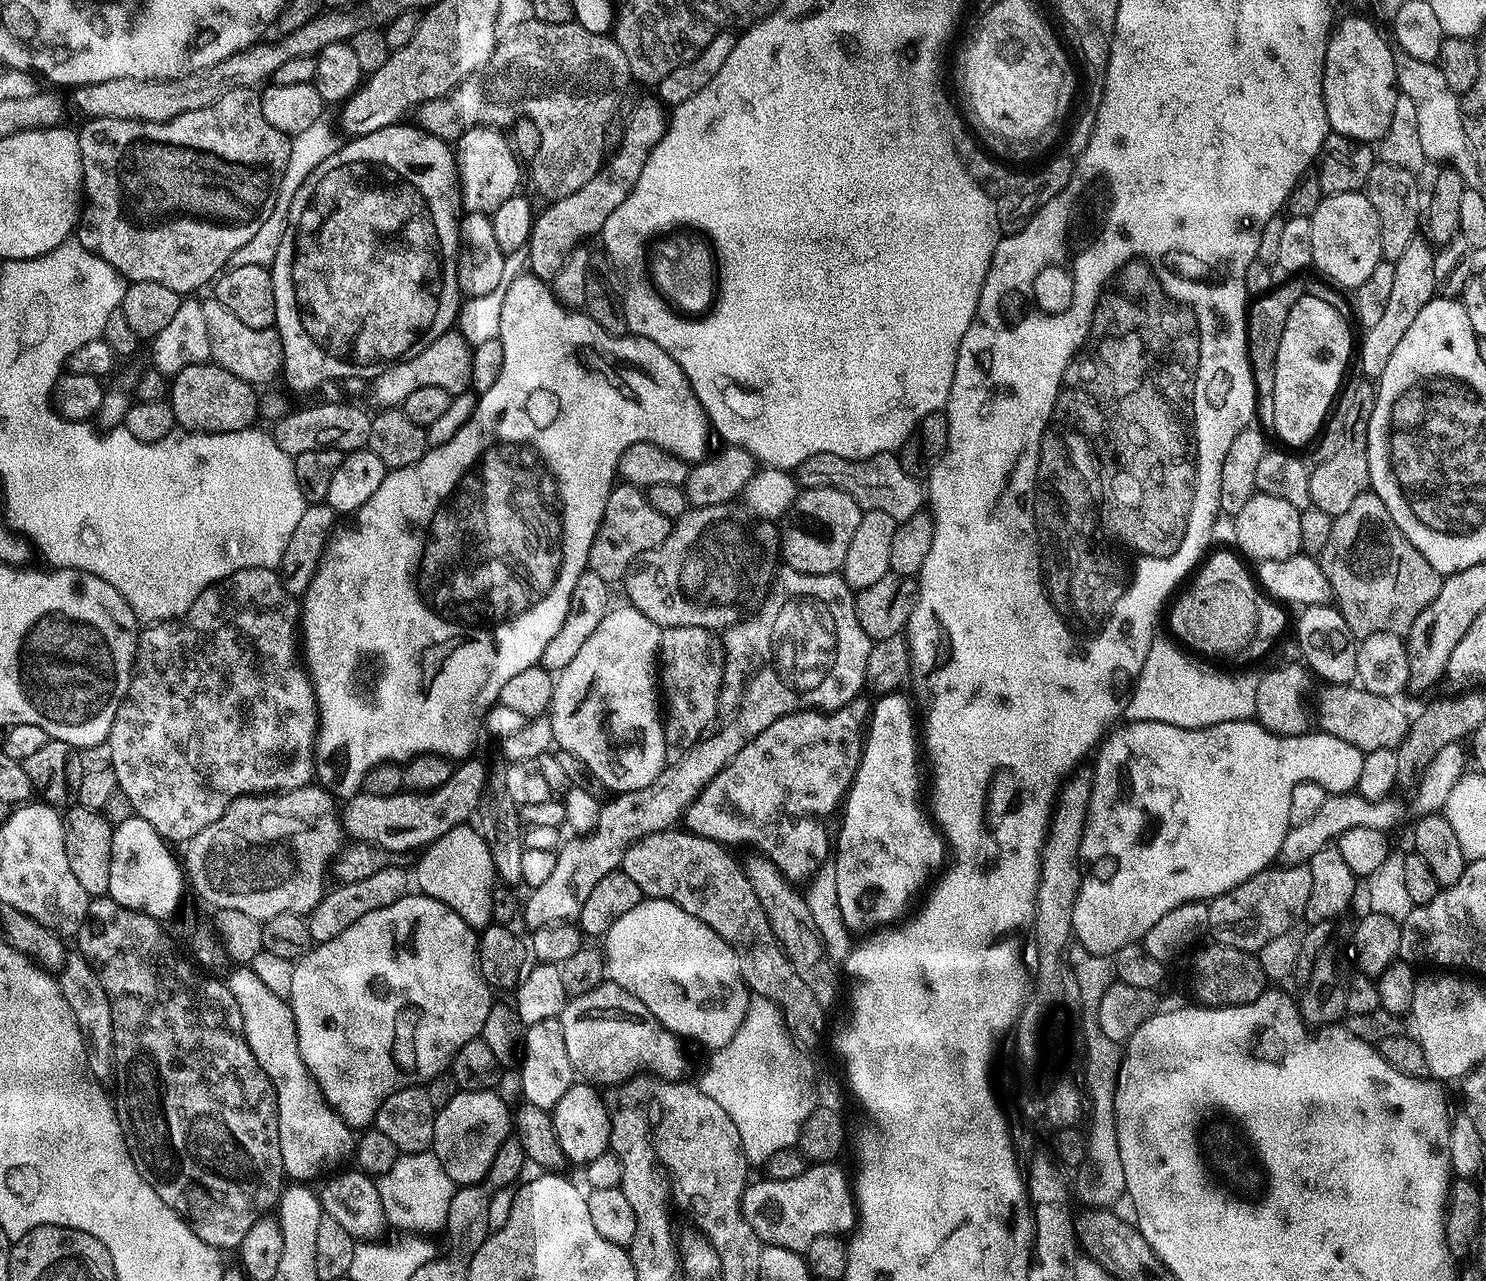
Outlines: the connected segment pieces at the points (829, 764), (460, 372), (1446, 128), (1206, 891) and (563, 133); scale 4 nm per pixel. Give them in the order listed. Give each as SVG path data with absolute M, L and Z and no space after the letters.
M867 695L855 696L849 704L835 710L809 710L795 712L770 722L758 738L746 742L738 754L707 784L685 810L682 824L695 836L710 838L725 846L745 844L757 848L765 861L772 864L789 882L811 881L830 856L828 819L837 815L843 805L852 779L864 752L866 725L870 719L870 700Z
M449 330L430 342L426 350L414 354L414 358L401 360L399 364L385 368L381 376L375 377L374 385L376 384L376 396L381 400L381 405L400 406L413 390L419 390L422 386L442 386L442 390L455 394L465 391L471 382L472 348L465 343L459 331Z
M1401 55L1398 60L1396 74L1397 89L1414 106L1418 113L1418 135L1422 141L1422 150L1429 161L1444 160L1446 162L1452 152L1466 145L1466 134L1462 130L1462 118L1460 117L1460 96L1450 90L1446 82L1446 74L1435 64L1426 64L1421 60L1412 60L1410 57Z
M1255 719L1218 722L1205 728L1183 728L1170 726L1166 722L1137 720L1113 727L1103 737L1095 753L1096 772L1091 773L1092 797L1088 803L1088 821L1084 827L1080 847L1080 862L1084 869L1080 893L1074 906L1072 931L1075 939L1082 946L1086 946L1086 950L1111 957L1118 950L1122 950L1122 946L1143 941L1150 926L1154 926L1154 922L1159 922L1164 915L1170 914L1170 910L1188 904L1192 900L1207 902L1218 894L1246 882L1246 878L1258 874L1279 857L1282 838L1286 838L1290 827L1290 793L1294 790L1294 786L1298 786L1298 782L1309 780L1321 784L1324 791L1329 794L1351 793L1361 777L1364 755L1365 753L1350 746L1350 742L1342 742L1342 738L1334 738L1319 730L1309 730L1302 736L1279 736L1263 728Z
M533 18L522 22L497 43L488 65L479 75L468 76L453 92L423 105L422 127L439 140L455 142L471 128L508 126L518 116L530 117L542 134L538 164L552 168L554 179L568 180L568 184L544 184L540 192L545 196L545 201L561 200L566 198L566 194L574 194L574 190L582 190L582 186L586 186L586 182L590 182L601 164L605 163L608 119L619 109L616 107L620 104L620 95L632 83L630 62L626 62L626 54L622 54L611 35L591 32L575 22L551 24Z

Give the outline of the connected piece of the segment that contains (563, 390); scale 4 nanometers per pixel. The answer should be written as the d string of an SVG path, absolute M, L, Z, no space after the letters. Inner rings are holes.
M531 274L523 275L513 280L511 277L504 288L498 337L502 342L502 370L498 374L498 382L494 382L490 390L479 393L474 414L466 426L450 438L450 442L429 448L418 462L405 468L393 468L385 475L382 486L374 490L370 502L355 512L356 525L353 528L341 527L329 540L320 568L304 591L304 656L308 661L318 709L314 776L321 785L330 786L332 795L337 798L355 796L362 789L366 770L387 760L407 762L424 752L449 758L464 758L471 753L468 751L472 748L478 721L499 701L502 686L506 686L506 682L510 682L510 678L515 678L521 670L537 667L542 650L546 650L550 638L554 638L562 622L566 622L574 586L588 567L590 546L598 534L598 526L606 510L606 498L610 498L612 493L625 450L645 440L689 462L705 459L704 447L710 437L710 425L696 403L688 380L670 354L641 336L610 335L583 311L565 308L545 281Z

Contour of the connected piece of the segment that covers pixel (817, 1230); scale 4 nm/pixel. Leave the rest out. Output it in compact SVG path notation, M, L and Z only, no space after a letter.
M813 1163L798 1178L785 1180L753 1179L744 1190L740 1205L744 1211L746 1222L754 1230L754 1234L765 1245L773 1248L785 1248L791 1252L807 1253L810 1242L823 1236L843 1237L844 1232L851 1233L858 1224L858 1204L854 1199L854 1188L848 1185L848 1176L839 1168L839 1163Z

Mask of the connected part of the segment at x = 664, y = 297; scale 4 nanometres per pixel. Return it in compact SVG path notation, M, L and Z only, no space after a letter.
M668 224L660 232L652 232L644 240L642 274L650 291L664 304L668 316L676 316L680 324L704 324L710 314L720 309L720 276L710 276L710 297L704 304L704 246L716 246L712 232L704 232L700 224Z

